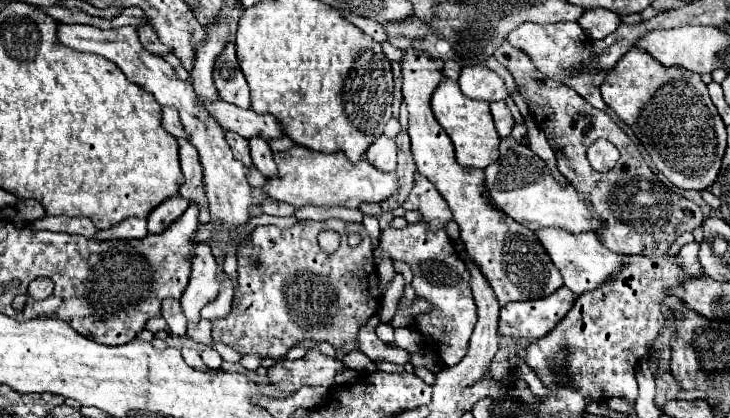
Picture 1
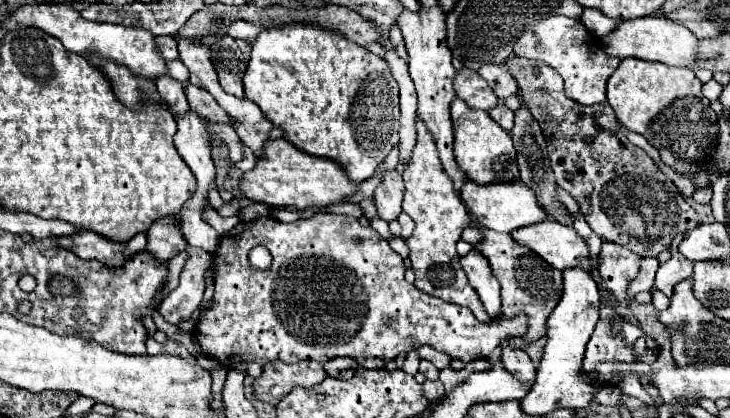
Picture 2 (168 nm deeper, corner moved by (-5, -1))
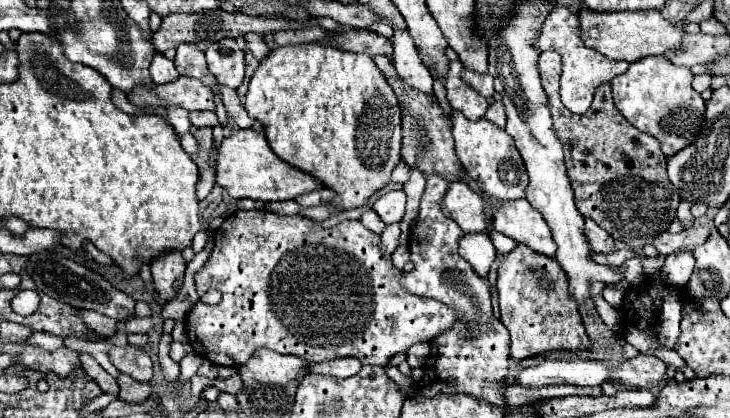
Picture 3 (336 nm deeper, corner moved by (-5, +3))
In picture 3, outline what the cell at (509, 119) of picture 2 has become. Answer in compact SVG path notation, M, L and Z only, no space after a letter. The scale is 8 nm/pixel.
M496 100L494 104L490 104L488 110L486 110L486 114L484 114L484 118L488 118L490 122L494 122L496 126L504 128L506 126L506 110L504 110L502 100Z

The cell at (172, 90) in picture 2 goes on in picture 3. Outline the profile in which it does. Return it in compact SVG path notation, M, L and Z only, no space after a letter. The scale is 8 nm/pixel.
M156 52L154 60L150 64L150 76L152 76L154 84L170 84L172 80L178 78L178 72L176 72L172 60L168 60Z

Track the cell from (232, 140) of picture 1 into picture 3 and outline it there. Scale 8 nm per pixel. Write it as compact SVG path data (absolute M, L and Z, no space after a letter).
M192 112L192 124L198 128L204 128L204 126L214 128L220 124L220 120L218 120L216 112Z

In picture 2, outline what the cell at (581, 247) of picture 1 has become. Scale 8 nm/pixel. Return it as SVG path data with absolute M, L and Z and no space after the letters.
M542 220L540 224L530 224L528 228L516 228L516 232L510 236L558 270L574 266L592 270L588 244L576 234L572 226L566 228L558 222Z

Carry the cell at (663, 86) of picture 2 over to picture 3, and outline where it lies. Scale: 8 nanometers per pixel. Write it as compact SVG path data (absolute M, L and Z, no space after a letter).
M652 56L632 62L624 74L610 82L614 104L620 114L634 128L654 136L662 144L666 158L690 146L704 126L706 104L702 96L692 88L692 78L694 74L688 68L670 64L666 56Z

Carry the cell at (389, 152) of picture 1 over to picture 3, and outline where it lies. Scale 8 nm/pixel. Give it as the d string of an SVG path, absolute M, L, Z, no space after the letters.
M390 190L382 198L376 200L374 212L382 218L384 224L392 224L392 222L400 222L402 220L404 206L406 206L404 190Z

